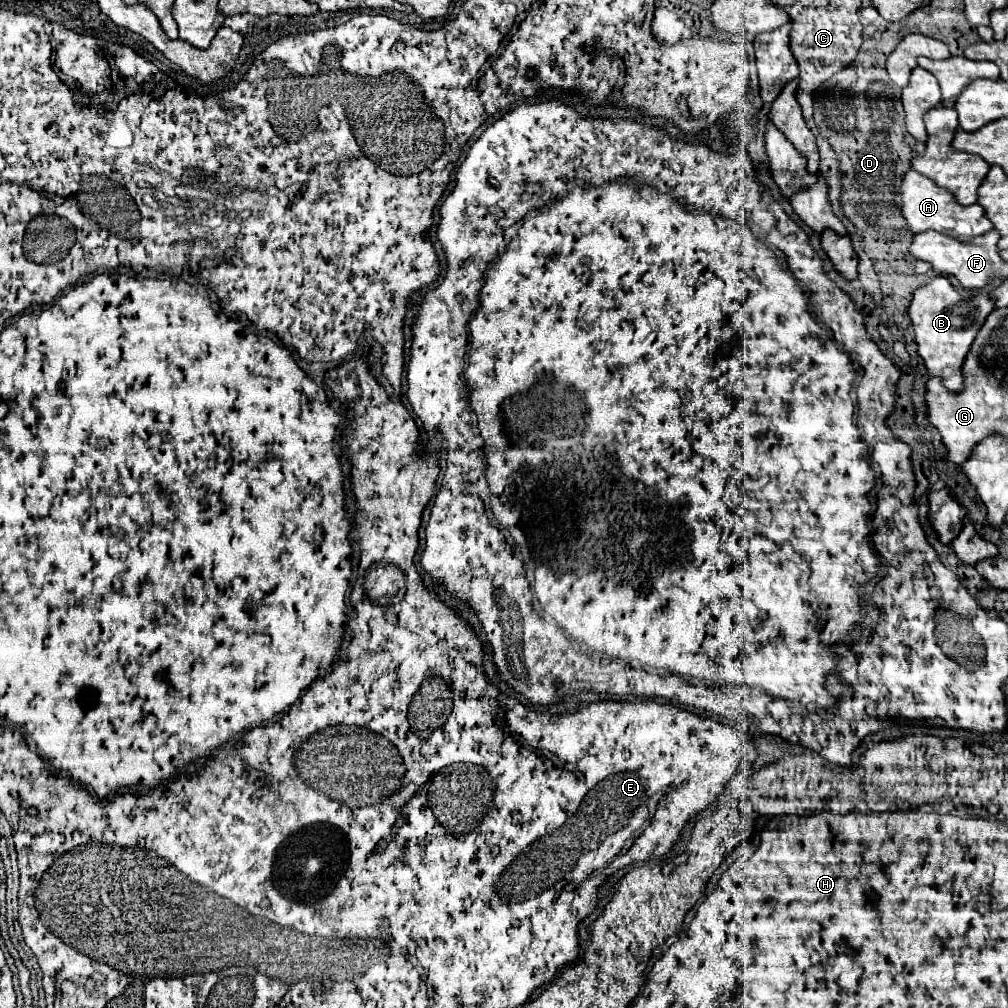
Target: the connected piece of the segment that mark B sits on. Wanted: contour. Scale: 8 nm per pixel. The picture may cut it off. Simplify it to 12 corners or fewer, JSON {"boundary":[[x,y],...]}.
{"boundary":[[946,277],[916,289],[908,313],[928,373],[964,389],[964,357],[990,293]]}

